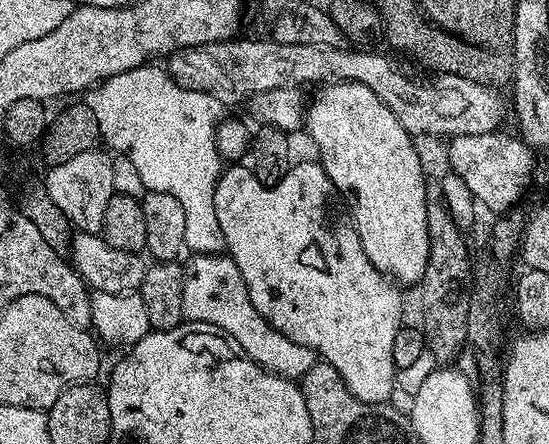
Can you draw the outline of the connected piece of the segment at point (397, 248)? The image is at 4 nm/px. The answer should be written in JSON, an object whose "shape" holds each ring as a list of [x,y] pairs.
{"shape":[[[332,81],[324,85],[305,110],[305,130],[311,133],[319,149],[317,161],[323,165],[329,180],[337,188],[355,224],[355,231],[369,256],[369,264],[396,283],[419,284],[429,261],[429,229],[426,220],[426,180],[423,162],[415,151],[412,135],[400,126],[396,116],[365,84]]]}

